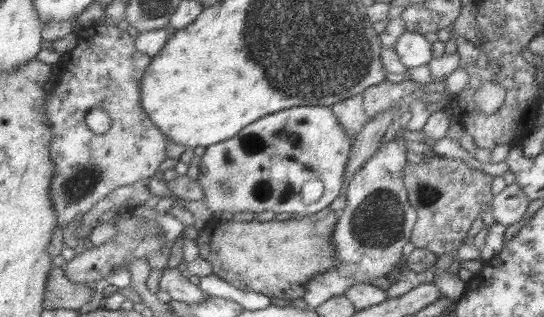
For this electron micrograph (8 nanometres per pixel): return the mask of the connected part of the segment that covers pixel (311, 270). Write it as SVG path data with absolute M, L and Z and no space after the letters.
M324 209L313 215L302 215L295 219L282 221L275 219L263 222L255 220L250 222L223 221L213 229L211 234L208 232L208 227L204 228L204 231L203 229L200 231L200 238L197 240L200 249L199 257L212 263L215 275L226 279L244 291L257 291L280 299L300 299L300 297L304 297L306 287L313 278L330 272L341 265L338 256L336 256L336 248L332 244L332 235L335 234L341 215L342 212Z

